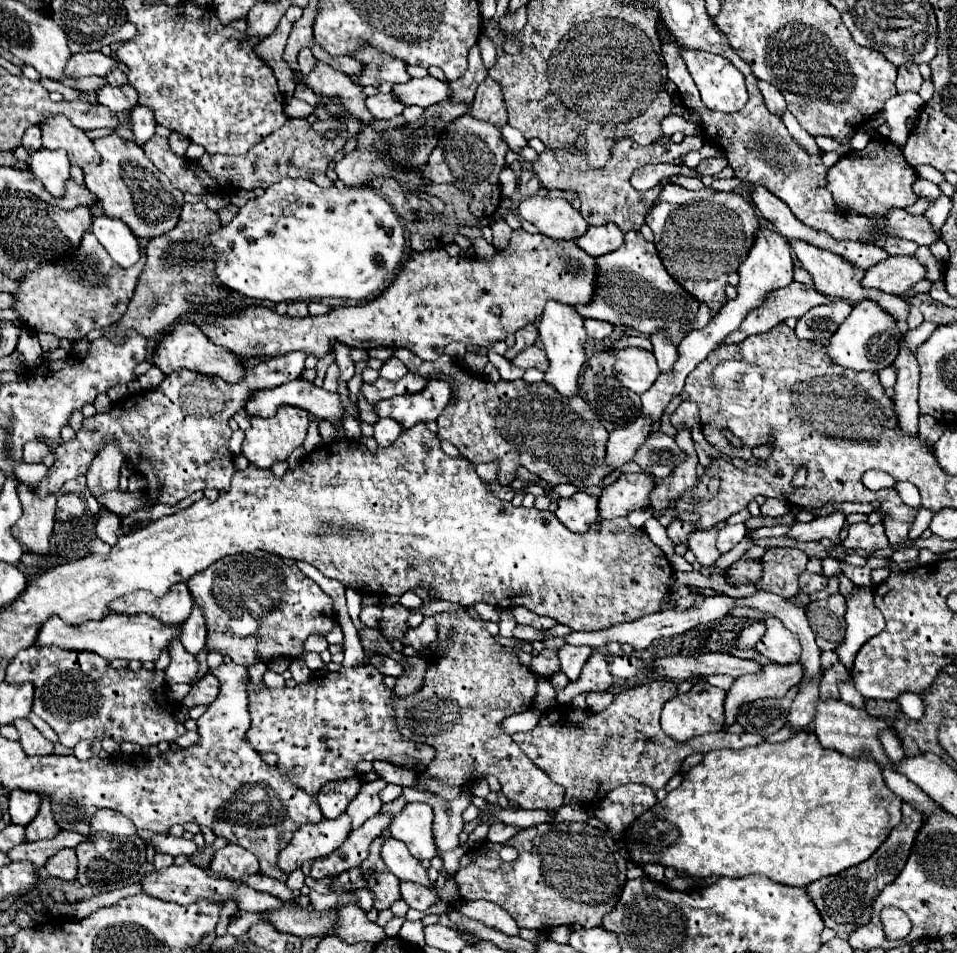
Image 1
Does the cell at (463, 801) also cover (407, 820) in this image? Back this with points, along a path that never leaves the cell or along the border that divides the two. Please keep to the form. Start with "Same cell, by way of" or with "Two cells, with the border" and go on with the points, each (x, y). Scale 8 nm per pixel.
Two cells, with the border (407, 803), (426, 802), (432, 806), (435, 815), (433, 822), (433, 838), (435, 843), (435, 852), (437, 853), (437, 855)

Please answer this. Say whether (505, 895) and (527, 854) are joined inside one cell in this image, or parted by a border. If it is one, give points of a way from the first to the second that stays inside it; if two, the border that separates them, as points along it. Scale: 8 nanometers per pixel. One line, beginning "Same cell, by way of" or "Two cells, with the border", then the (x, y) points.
Same cell, by way of (518, 880)

